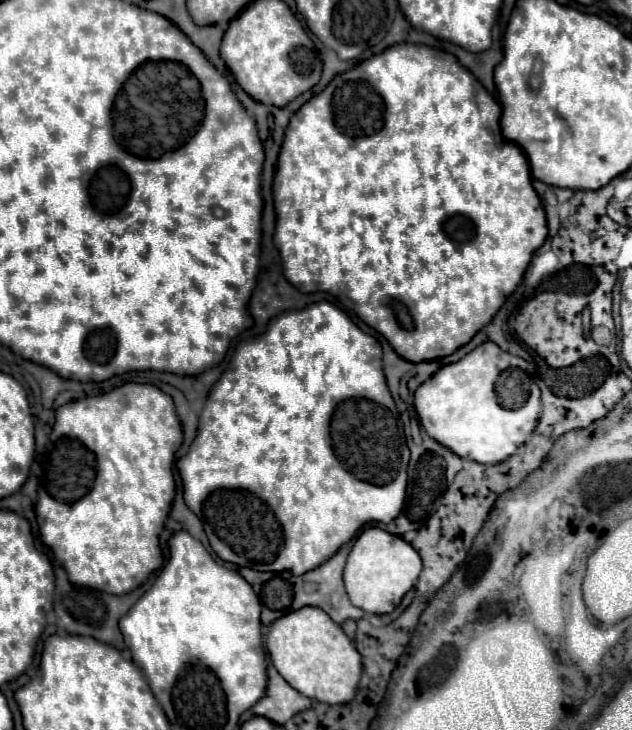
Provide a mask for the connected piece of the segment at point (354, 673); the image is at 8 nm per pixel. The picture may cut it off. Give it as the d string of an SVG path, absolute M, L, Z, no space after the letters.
M303 606L275 620L267 632L267 652L277 672L303 696L325 704L351 702L361 676L361 654L321 608Z

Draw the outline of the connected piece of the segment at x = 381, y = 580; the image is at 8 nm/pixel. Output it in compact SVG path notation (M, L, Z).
M365 528L357 536L347 556L343 582L353 606L369 614L389 614L411 590L419 574L421 574L421 558L409 542L381 528Z

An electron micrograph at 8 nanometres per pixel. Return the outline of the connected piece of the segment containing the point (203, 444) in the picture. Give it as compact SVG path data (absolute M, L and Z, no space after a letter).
M319 302L305 310L285 312L273 318L261 336L247 342L239 342L235 348L237 349L227 369L215 382L209 396L203 402L189 402L191 410L199 416L199 432L189 452L181 460L177 460L177 470L183 480L183 498L189 510L203 522L209 544L221 560L261 572L285 570L293 576L301 576L321 566L325 560L329 560L345 542L349 542L359 532L359 528L365 522L373 520L387 524L403 512L410 450L405 444L403 428L397 418L397 408L393 404L391 392L385 384L383 366L381 366L381 346L373 336L365 334L357 324L353 324L341 308L329 302Z

